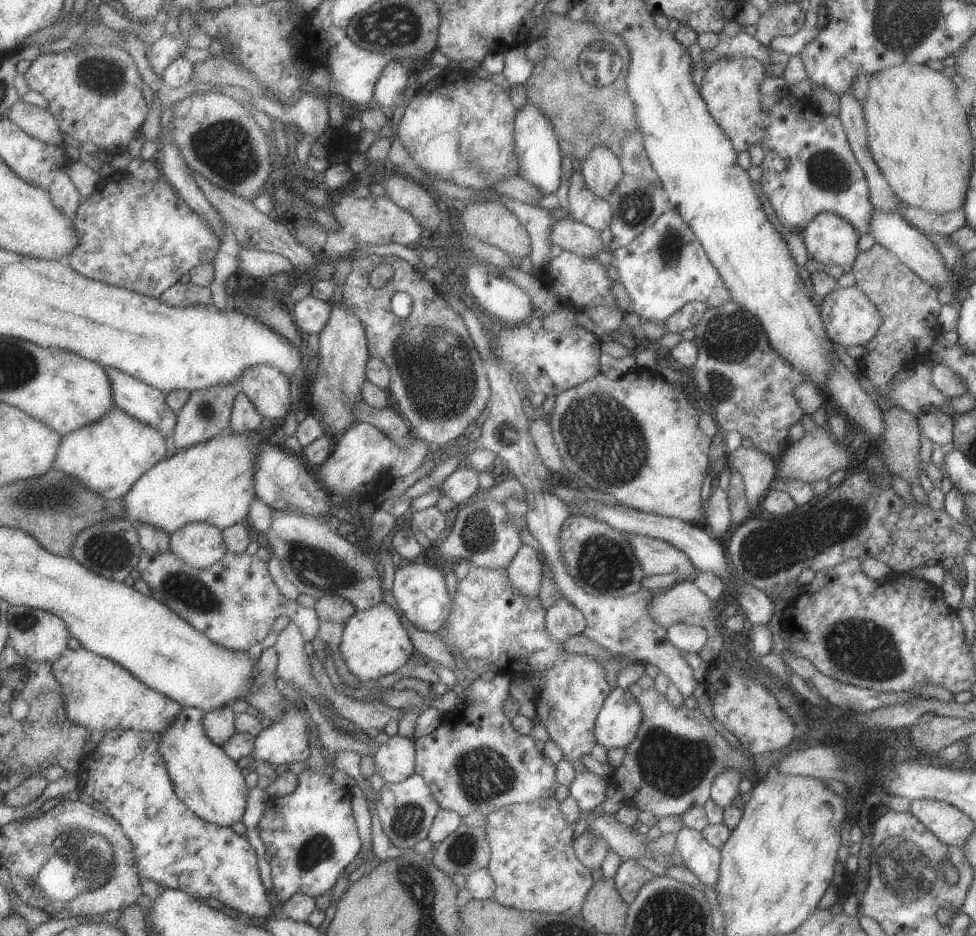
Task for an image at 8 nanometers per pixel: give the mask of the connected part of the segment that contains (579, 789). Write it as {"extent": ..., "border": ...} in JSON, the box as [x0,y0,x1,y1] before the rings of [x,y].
{"extent":[569,771,607,836],"border":[[[591,771],[575,776],[569,786],[570,794],[576,799],[579,816],[576,822],[576,836],[588,828],[586,815],[602,804],[606,797],[607,782]]]}

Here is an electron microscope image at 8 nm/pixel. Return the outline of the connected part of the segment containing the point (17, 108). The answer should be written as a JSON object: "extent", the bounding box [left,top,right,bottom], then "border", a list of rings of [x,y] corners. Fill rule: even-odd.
{"extent":[7,99,64,144],"border":[[[21,99],[13,105],[7,116],[25,132],[47,144],[64,144],[60,122],[49,108],[31,105]]]}

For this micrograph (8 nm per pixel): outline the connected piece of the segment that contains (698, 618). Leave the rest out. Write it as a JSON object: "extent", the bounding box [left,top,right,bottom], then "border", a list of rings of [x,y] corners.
{"extent":[646,580,722,661],"border":[[[677,580],[675,584],[667,588],[665,592],[657,594],[650,598],[647,603],[646,611],[648,617],[654,620],[660,627],[668,629],[671,625],[681,623],[684,625],[693,625],[706,630],[707,641],[702,648],[701,657],[704,660],[712,661],[716,653],[722,650],[722,636],[719,634],[720,621],[714,611],[714,601],[710,601],[691,581]]]}

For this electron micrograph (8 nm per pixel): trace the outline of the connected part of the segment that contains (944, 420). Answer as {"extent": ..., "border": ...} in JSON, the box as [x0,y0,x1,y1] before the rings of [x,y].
{"extent":[916,409,952,449],"border":[[[926,409],[916,414],[916,420],[921,427],[923,436],[926,436],[933,442],[947,449],[952,444],[952,418],[943,414],[941,411]]]}

